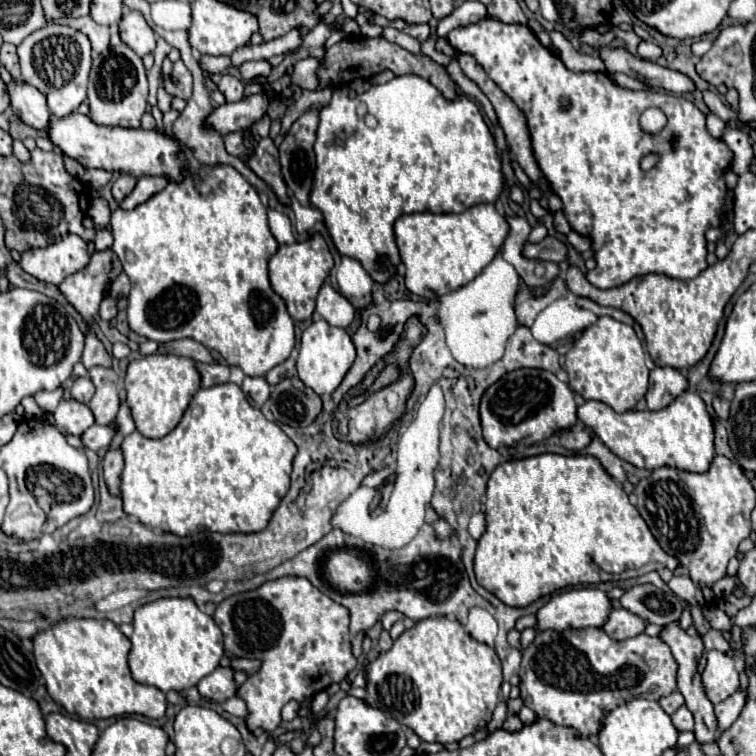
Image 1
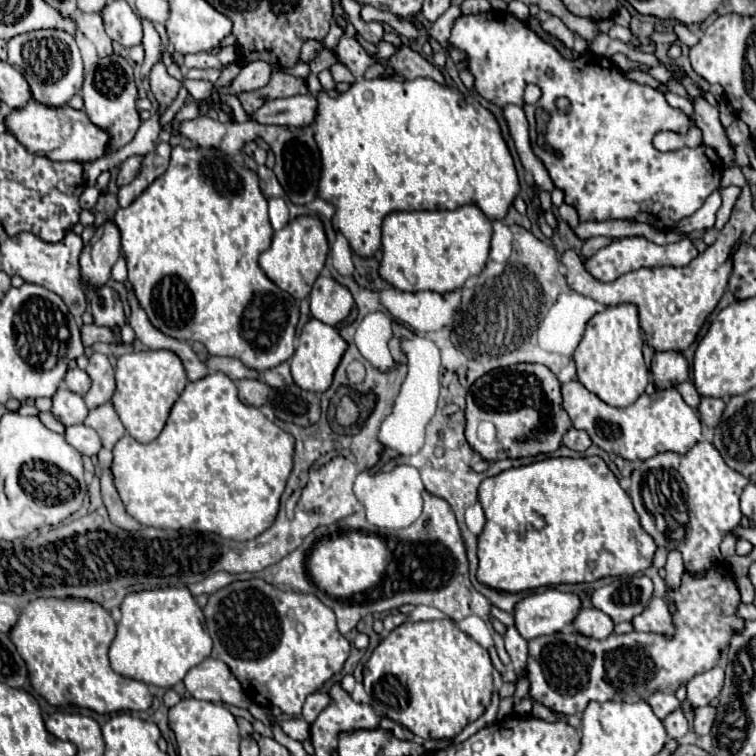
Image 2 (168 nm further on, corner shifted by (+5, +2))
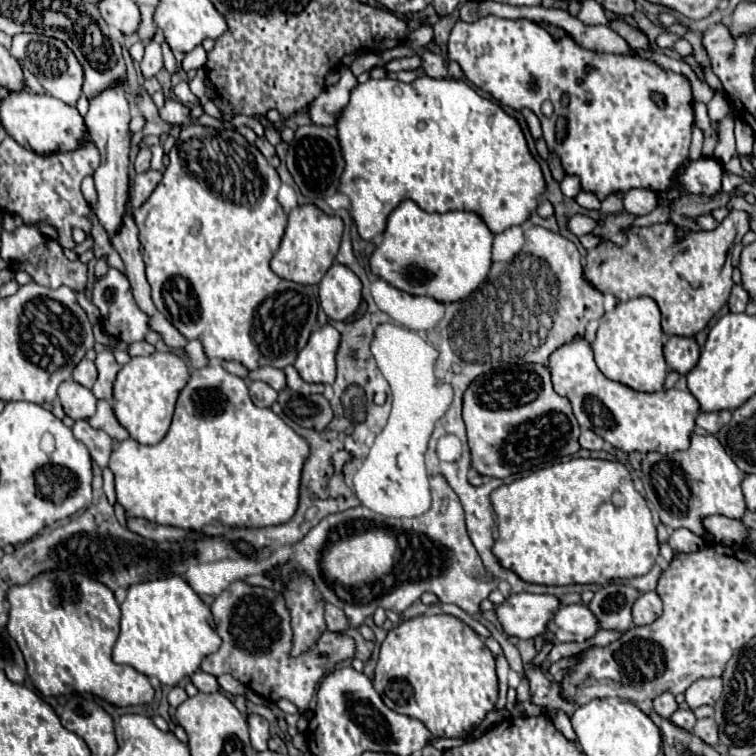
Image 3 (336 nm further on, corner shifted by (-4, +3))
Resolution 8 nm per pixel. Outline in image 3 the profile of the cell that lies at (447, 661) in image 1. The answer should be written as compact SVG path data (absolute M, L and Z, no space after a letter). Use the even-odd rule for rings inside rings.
M452 615L414 617L386 635L374 689L390 709L422 721L432 735L466 737L498 701L494 655L472 627Z

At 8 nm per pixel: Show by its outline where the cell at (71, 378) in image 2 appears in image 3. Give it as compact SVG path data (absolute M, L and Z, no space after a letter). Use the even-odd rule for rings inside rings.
M82 359L82 361L76 365L76 369L74 369L72 377L74 377L74 381L78 381L80 385L84 385L84 387L88 387L88 389L92 389L94 381L98 379L96 365L94 365L92 361L88 361L88 359Z

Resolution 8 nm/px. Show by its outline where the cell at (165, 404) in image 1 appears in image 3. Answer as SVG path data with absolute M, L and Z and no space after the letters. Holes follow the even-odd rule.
M154 351L152 355L146 357L132 357L130 363L126 363L120 369L114 381L112 407L118 421L128 429L132 439L144 445L156 445L164 439L174 415L178 393L186 387L188 379L190 379L190 371L184 359L172 351L168 353Z

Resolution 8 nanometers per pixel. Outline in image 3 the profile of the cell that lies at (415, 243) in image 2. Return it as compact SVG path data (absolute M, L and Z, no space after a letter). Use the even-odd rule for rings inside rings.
M402 201L390 213L390 217L388 217L388 225L386 225L386 231L382 235L382 243L380 243L380 247L374 249L374 253L370 257L370 267L372 267L372 273L374 275L382 277L384 281L388 281L390 285L394 285L400 291L406 291L410 295L428 295L428 297L434 297L440 303L450 303L450 301L458 301L458 299L468 297L486 279L486 275L490 271L490 265L492 265L492 239L494 239L494 233L488 229L488 225L484 223L484 219L478 213L472 213L472 211L448 211L444 215L440 215L440 213L426 213L414 201Z

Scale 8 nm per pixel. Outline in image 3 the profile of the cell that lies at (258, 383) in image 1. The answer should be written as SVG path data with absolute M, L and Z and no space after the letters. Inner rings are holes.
M248 381L248 389L250 389L250 397L258 407L270 407L278 393L264 381Z

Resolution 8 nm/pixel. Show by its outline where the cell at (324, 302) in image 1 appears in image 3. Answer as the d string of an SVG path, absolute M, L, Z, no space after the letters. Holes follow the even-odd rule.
M334 263L320 281L318 295L328 319L344 321L354 315L362 301L362 283L348 267Z

